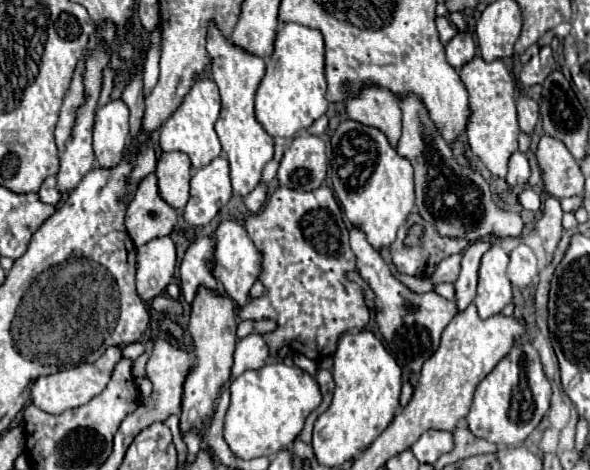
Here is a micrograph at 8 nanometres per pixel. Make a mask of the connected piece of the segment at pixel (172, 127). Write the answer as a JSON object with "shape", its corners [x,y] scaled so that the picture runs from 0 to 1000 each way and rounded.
{"shape":[[[359,168],[329,172],[329,181],[322,185],[319,202],[308,211],[302,232],[271,270],[275,321],[312,321],[322,334],[329,360],[349,355],[359,338],[373,330],[373,300],[363,279],[369,240],[373,240],[373,202],[369,202],[366,177]]]}

